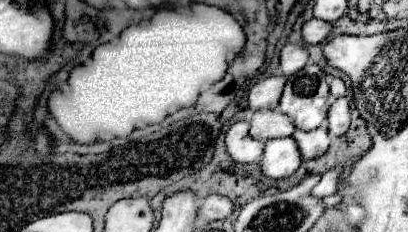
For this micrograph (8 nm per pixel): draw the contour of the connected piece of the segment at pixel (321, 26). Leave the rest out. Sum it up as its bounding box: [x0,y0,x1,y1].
[302,18,332,44]

